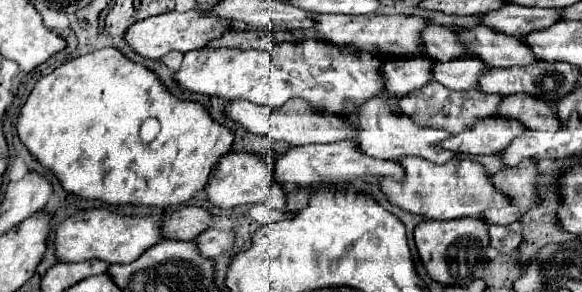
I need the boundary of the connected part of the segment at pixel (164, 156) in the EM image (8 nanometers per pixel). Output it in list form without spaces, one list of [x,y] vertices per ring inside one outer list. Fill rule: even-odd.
[[[100,49],[100,51],[92,51],[92,53],[86,53],[86,55],[80,55],[76,59],[70,59],[66,61],[64,65],[60,65],[58,69],[54,69],[50,75],[42,77],[36,87],[32,89],[28,101],[24,103],[22,111],[20,111],[20,117],[18,117],[18,123],[16,123],[16,131],[18,131],[18,137],[20,141],[28,147],[28,151],[46,167],[52,171],[52,175],[60,181],[60,185],[64,187],[64,191],[72,193],[72,195],[78,195],[82,199],[98,199],[98,201],[104,201],[104,203],[112,203],[116,207],[124,207],[124,205],[136,205],[136,207],[172,207],[172,205],[182,205],[192,199],[192,195],[196,191],[202,191],[206,181],[208,181],[208,175],[214,171],[218,159],[222,155],[226,155],[232,147],[232,141],[234,141],[234,133],[226,127],[222,127],[220,123],[216,123],[210,115],[208,115],[208,109],[200,103],[192,103],[192,101],[180,101],[176,99],[164,85],[162,81],[146,67],[126,59],[118,49]],[[148,117],[154,117],[160,121],[160,133],[156,135],[154,141],[150,143],[144,143],[140,139],[140,125],[148,119]]]

